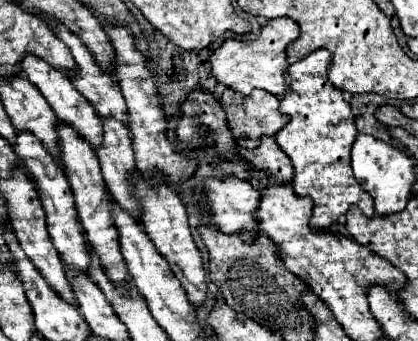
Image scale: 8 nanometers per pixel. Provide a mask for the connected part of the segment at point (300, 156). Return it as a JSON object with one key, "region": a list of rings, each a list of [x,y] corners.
{"region":[[[321,48],[289,66],[291,94],[283,96],[279,110],[291,116],[291,122],[275,136],[281,150],[285,150],[293,162],[295,194],[309,196],[315,202],[311,216],[311,226],[315,230],[329,228],[353,204],[359,206],[365,216],[375,216],[371,196],[361,186],[357,186],[351,170],[351,146],[357,136],[355,118],[343,98],[343,92],[329,82],[329,64],[331,52]]]}

